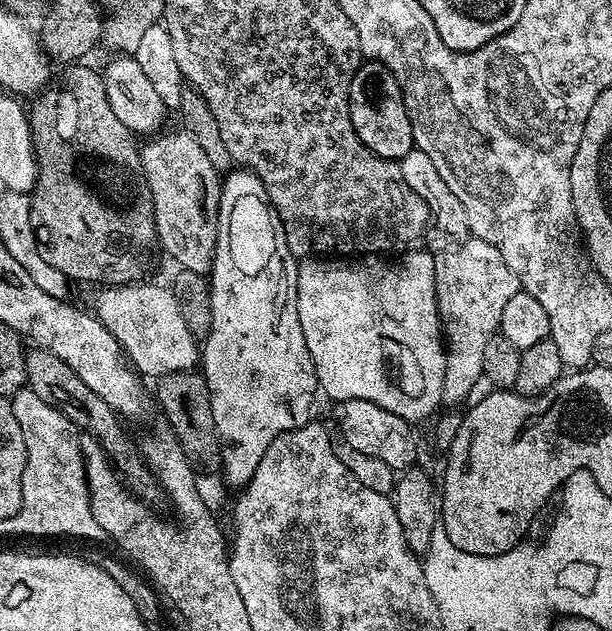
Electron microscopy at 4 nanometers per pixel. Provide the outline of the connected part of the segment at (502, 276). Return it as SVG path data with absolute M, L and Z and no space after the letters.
M468 237L464 243L454 244L440 250L435 255L435 296L439 310L439 325L443 328L443 342L447 353L445 365L445 385L443 386L443 403L463 403L467 398L469 389L477 382L477 377L484 375L483 362L485 361L485 344L489 337L497 334L501 313L505 309L509 297L520 291L519 279L505 265L505 257L489 241L481 241Z

